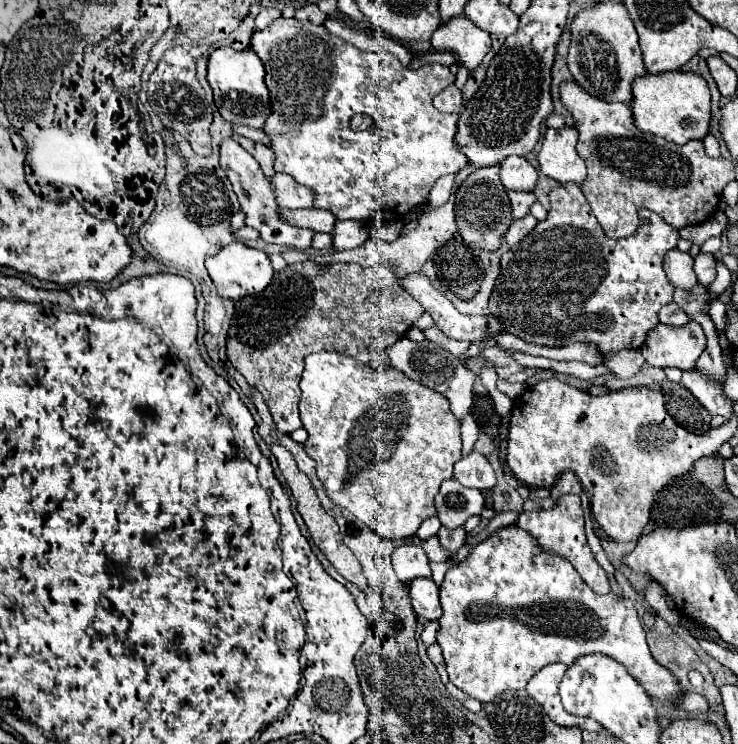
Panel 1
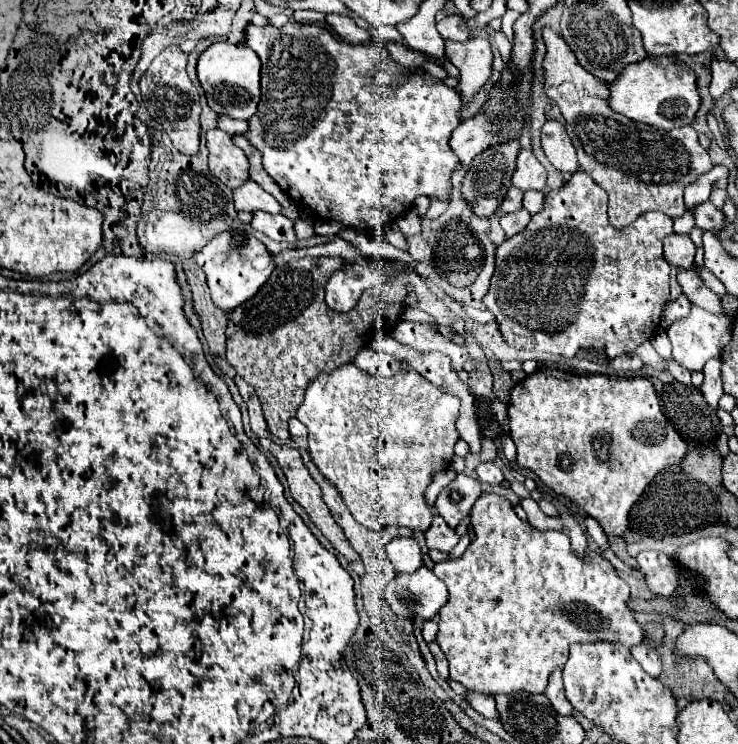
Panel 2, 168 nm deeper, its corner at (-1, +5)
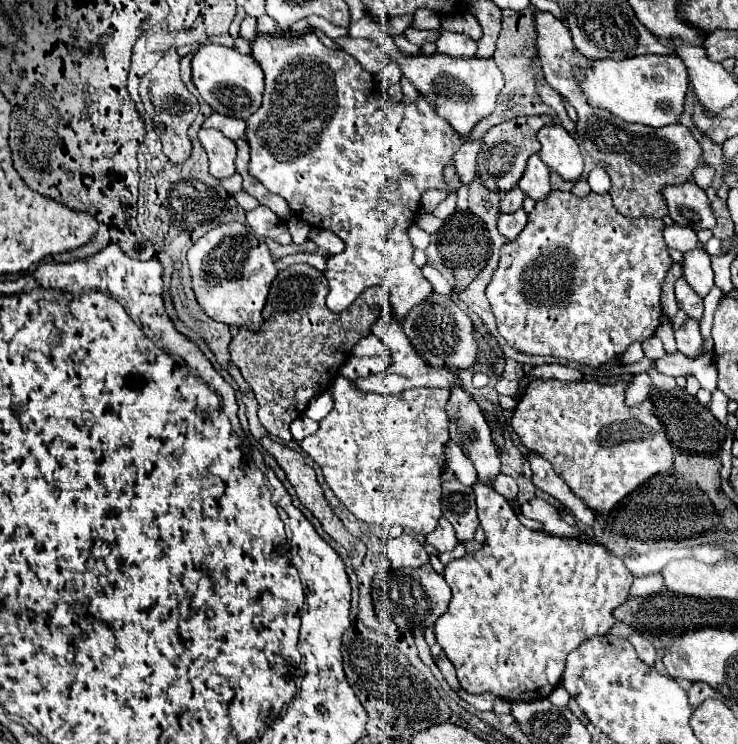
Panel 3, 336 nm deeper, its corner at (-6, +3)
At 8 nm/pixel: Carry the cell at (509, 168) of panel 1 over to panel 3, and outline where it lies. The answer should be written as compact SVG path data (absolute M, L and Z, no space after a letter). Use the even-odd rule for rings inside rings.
M538 153L530 155L526 171L524 171L522 179L518 181L518 187L534 201L538 201L550 193L550 169L538 157Z

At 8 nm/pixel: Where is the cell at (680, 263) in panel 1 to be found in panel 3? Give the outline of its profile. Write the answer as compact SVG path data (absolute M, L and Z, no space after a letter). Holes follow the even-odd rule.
M672 225L664 229L664 239L666 245L672 249L678 249L682 253L688 253L692 249L696 249L696 233L690 231L690 227L682 227L682 225Z

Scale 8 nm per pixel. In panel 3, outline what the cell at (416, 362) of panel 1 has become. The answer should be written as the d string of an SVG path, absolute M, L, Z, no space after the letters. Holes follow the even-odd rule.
M454 385L450 391L452 391L450 403L448 403L448 411L450 411L450 419L452 419L450 439L458 441L458 445L464 449L464 453L470 457L470 461L474 463L474 467L478 471L480 481L494 479L494 475L500 473L500 459L498 459L496 445L492 443L492 437L490 437L490 427L488 427L482 411L478 407L478 403L474 401L474 397L470 393L466 393L458 385Z

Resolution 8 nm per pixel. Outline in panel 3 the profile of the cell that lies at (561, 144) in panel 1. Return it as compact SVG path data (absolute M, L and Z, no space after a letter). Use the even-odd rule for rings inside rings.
M560 123L544 125L538 131L538 141L542 145L538 153L540 159L544 159L544 163L562 179L576 181L582 175L584 163L580 147Z

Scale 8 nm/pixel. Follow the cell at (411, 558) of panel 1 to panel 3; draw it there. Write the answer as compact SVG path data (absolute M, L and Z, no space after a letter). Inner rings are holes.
M400 535L386 543L386 557L390 559L392 567L422 567L428 563L428 553L424 545L412 535Z

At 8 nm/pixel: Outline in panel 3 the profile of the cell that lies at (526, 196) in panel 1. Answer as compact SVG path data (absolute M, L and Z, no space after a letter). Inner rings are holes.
M514 187L512 191L508 191L502 201L500 201L500 213L514 213L518 209L522 209L522 201L524 201L524 193Z

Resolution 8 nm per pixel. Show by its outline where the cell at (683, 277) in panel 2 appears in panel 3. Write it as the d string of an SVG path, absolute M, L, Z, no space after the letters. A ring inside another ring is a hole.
M684 277L676 281L676 299L678 299L678 307L684 309L688 317L694 317L694 319L702 317L702 311L704 311L702 297L686 283Z

